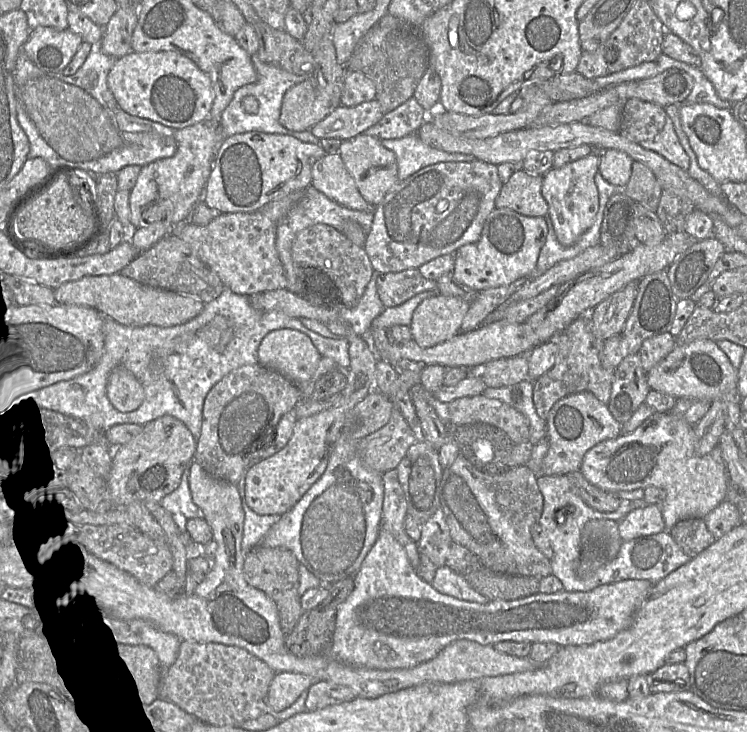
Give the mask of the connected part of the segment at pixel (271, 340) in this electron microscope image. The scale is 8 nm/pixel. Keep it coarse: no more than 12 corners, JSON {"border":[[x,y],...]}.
{"border":[[294,329],[267,334],[259,363],[300,387],[322,355]]}

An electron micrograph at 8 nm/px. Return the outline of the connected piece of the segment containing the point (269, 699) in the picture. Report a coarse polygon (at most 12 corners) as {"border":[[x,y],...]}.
{"border":[[277,672],[265,701],[272,712],[291,706],[316,680]]}

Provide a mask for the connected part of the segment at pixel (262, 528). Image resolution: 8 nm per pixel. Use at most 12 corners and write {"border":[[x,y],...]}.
{"border":[[241,497],[245,512],[242,548],[258,547],[281,516],[259,515]]}

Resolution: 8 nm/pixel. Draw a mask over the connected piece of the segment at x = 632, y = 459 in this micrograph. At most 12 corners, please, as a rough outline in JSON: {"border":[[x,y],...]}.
{"border":[[654,412],[584,455],[611,493],[665,490],[665,528],[726,498],[717,447],[694,452],[694,426]]}

